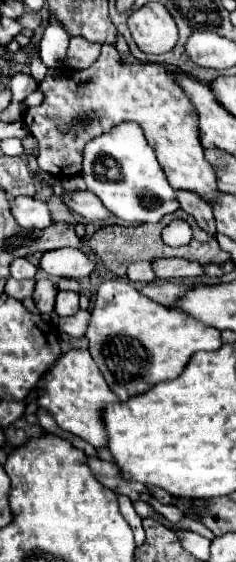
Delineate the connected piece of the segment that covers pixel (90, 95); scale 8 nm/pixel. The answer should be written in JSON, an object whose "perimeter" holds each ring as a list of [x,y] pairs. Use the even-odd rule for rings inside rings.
{"perimeter":[[[103,45],[103,51],[99,59],[85,71],[73,71],[69,77],[61,75],[61,69],[49,69],[45,81],[39,85],[39,91],[43,91],[45,101],[39,107],[31,107],[25,111],[25,125],[31,129],[33,137],[39,141],[39,155],[37,163],[39,167],[55,177],[73,177],[81,171],[83,161],[83,147],[97,135],[107,133],[111,127],[119,125],[121,121],[135,121],[141,125],[149,145],[155,149],[157,161],[163,167],[169,183],[173,189],[183,189],[199,195],[203,201],[213,203],[217,197],[217,173],[213,165],[205,159],[201,139],[197,133],[197,113],[193,113],[193,103],[177,85],[177,81],[171,77],[171,73],[161,65],[141,63],[141,65],[127,65],[121,61],[121,55],[113,45]],[[59,125],[71,125],[67,133],[61,133]]]}

